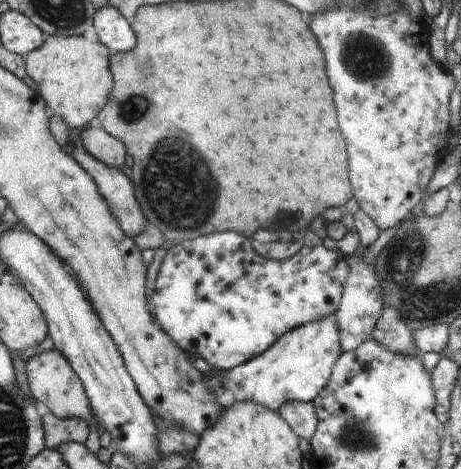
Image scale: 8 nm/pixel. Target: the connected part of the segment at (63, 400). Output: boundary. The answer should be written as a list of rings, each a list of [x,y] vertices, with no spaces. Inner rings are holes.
[[[47,350],[36,354],[28,362],[26,362],[26,376],[29,382],[30,392],[35,401],[38,401],[42,408],[57,416],[57,418],[81,418],[90,426],[89,440],[85,443],[85,447],[91,452],[97,453],[100,449],[101,428],[97,426],[94,412],[91,410],[90,402],[87,402],[86,392],[82,386],[82,382],[75,374],[70,366],[70,362],[59,350]]]

